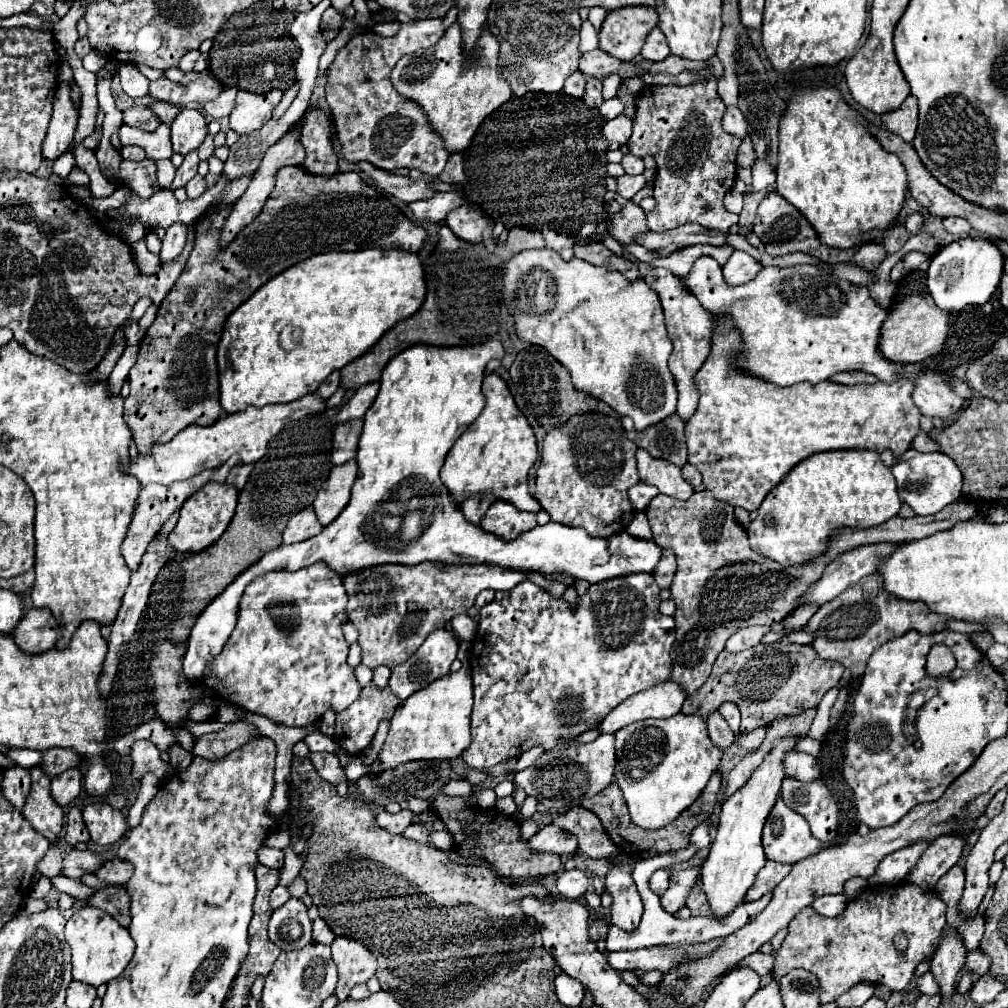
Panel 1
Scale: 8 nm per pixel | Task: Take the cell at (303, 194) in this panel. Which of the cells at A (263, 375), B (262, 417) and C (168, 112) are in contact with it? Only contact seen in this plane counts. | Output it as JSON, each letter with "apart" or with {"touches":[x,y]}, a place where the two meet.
{"A":{"touches":[276,276]},"B":{"touches":[180,432]},"C":"apart"}

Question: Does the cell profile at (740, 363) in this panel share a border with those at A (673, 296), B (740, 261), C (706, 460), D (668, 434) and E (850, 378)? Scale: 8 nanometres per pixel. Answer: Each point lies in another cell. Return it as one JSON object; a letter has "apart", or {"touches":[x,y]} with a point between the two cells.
{"A":{"touches":[696,299]},"B":{"touches":[738,284]},"C":{"touches":[757,376]},"D":"apart","E":{"touches":[854,370]}}

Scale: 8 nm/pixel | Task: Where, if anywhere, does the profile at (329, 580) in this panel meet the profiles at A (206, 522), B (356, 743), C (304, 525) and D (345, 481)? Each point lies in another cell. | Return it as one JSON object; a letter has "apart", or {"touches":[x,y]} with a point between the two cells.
{"A":"apart","B":{"touches":[351,703]},"C":"apart","D":"apart"}

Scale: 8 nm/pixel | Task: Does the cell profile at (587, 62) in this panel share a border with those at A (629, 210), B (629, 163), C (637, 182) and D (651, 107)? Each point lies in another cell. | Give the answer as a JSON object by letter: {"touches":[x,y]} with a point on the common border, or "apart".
{"A":"apart","B":"apart","C":"apart","D":"apart"}

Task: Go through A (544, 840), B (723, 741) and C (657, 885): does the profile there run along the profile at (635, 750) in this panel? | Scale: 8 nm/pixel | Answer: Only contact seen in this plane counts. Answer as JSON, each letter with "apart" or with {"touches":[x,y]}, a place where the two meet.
{"A":"apart","B":{"touches":[711,739]},"C":"apart"}

